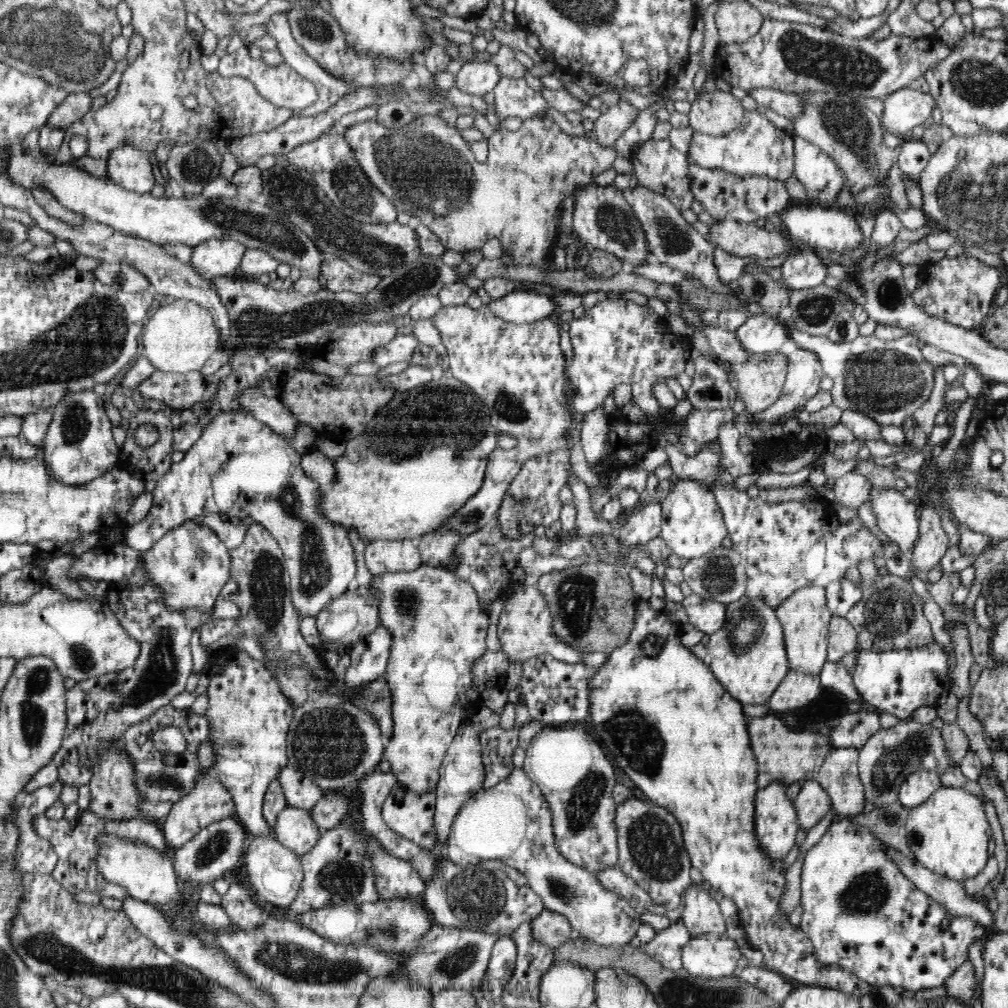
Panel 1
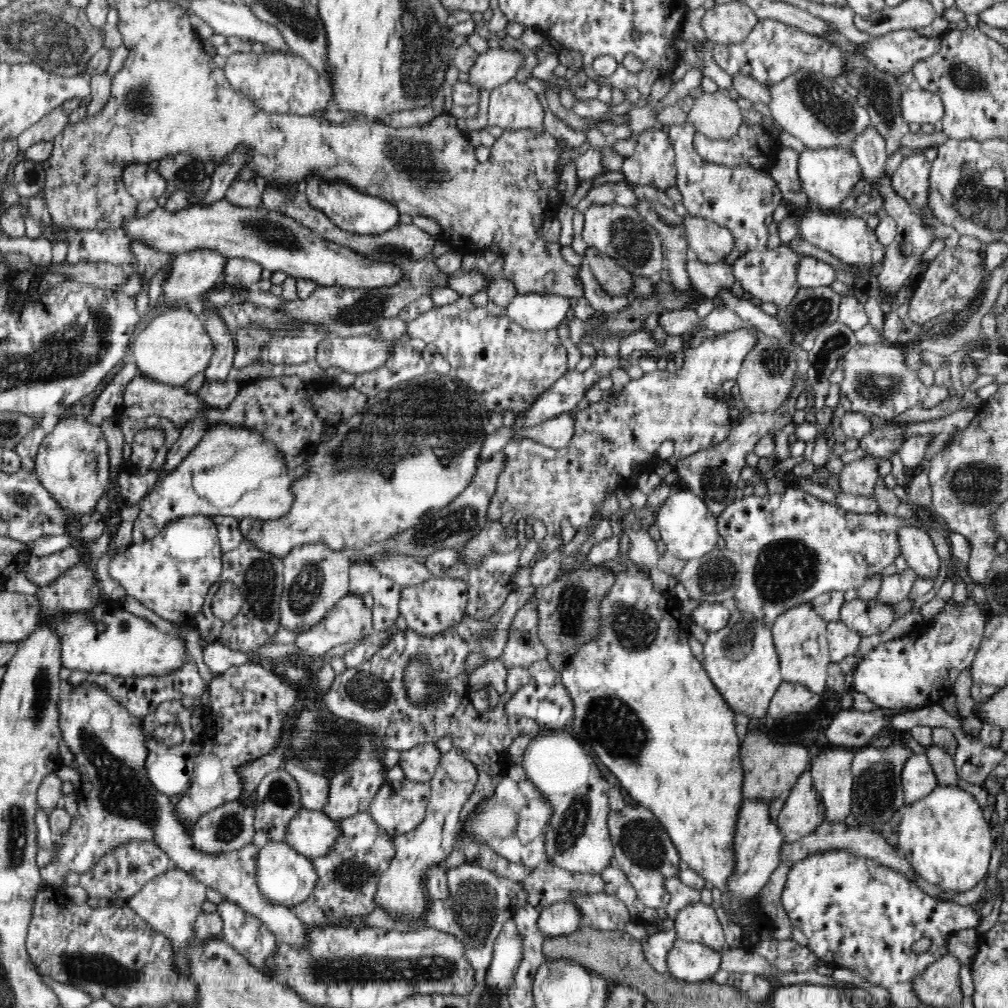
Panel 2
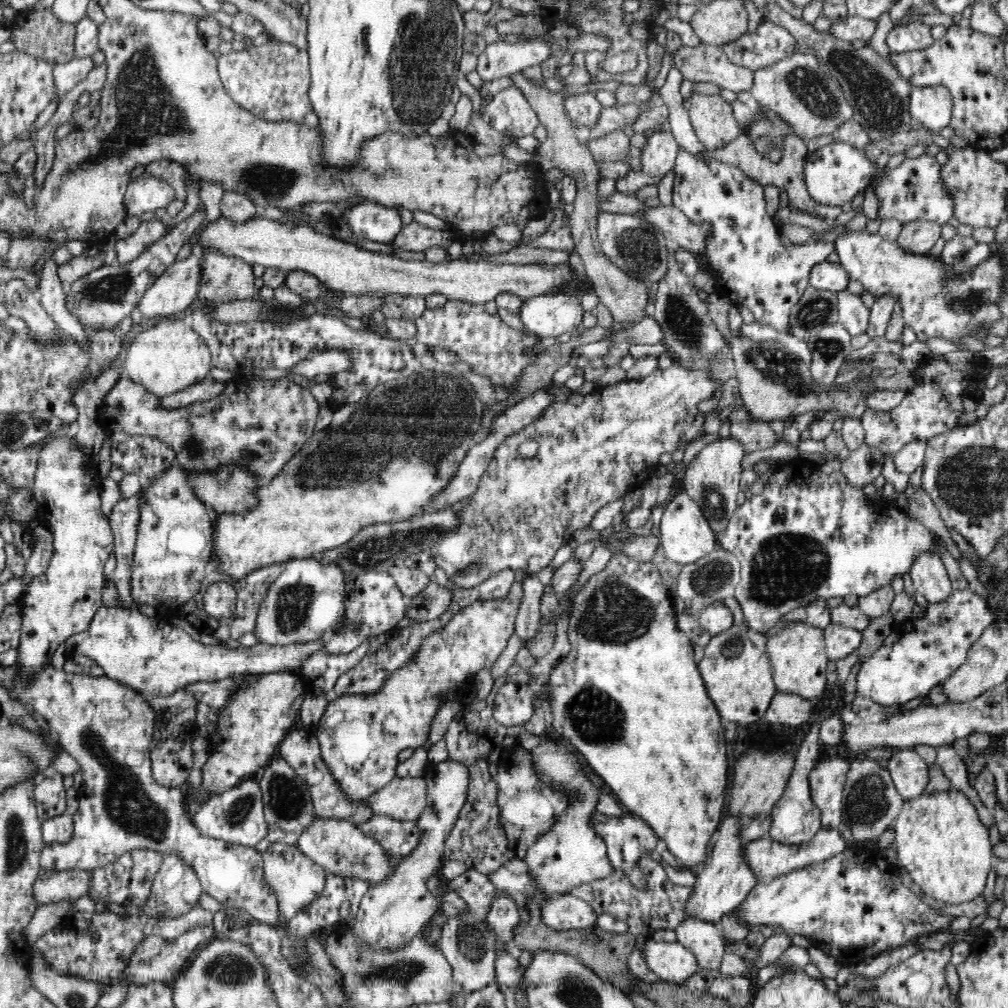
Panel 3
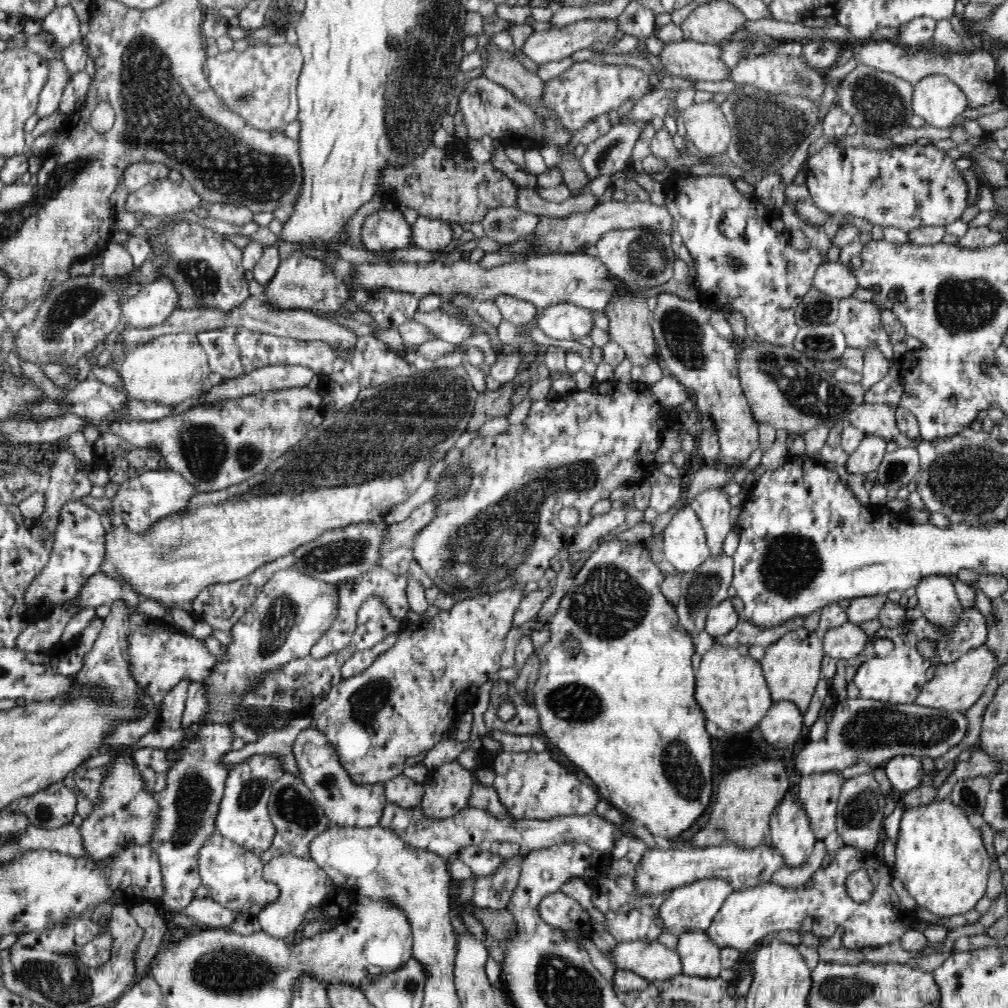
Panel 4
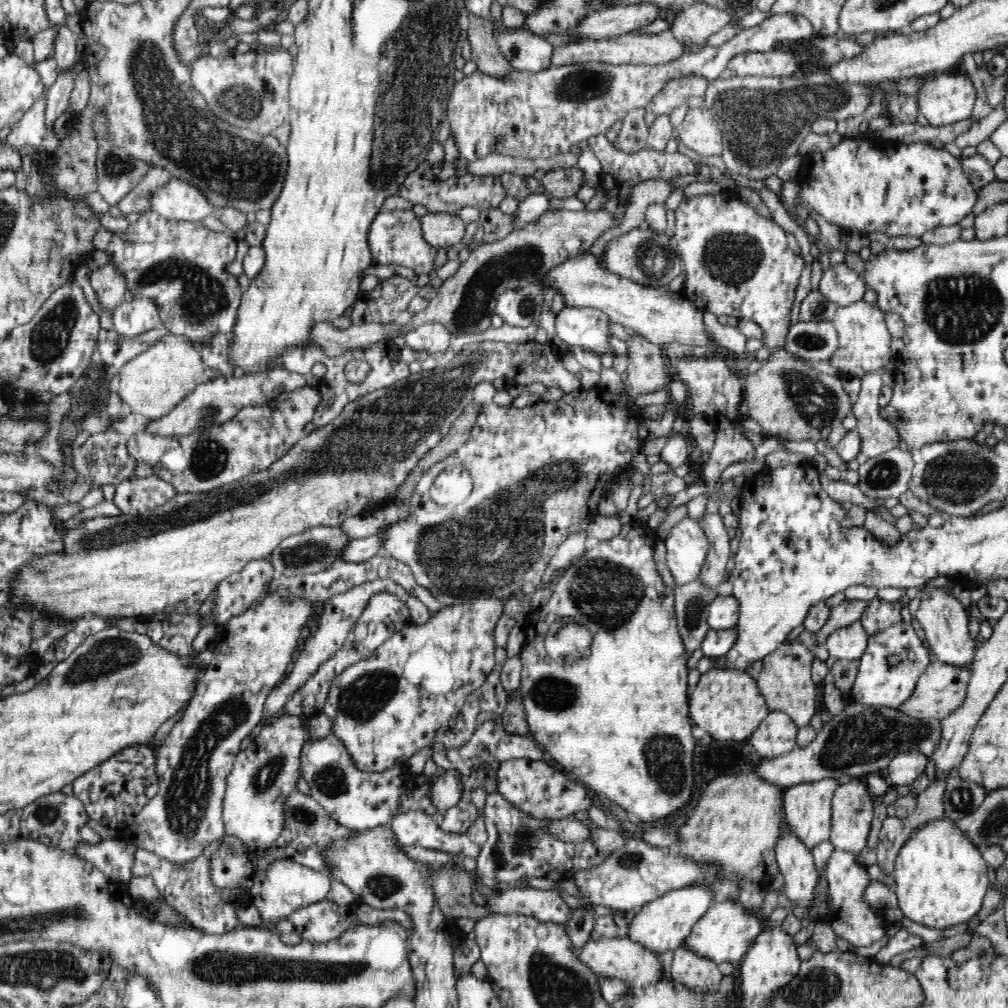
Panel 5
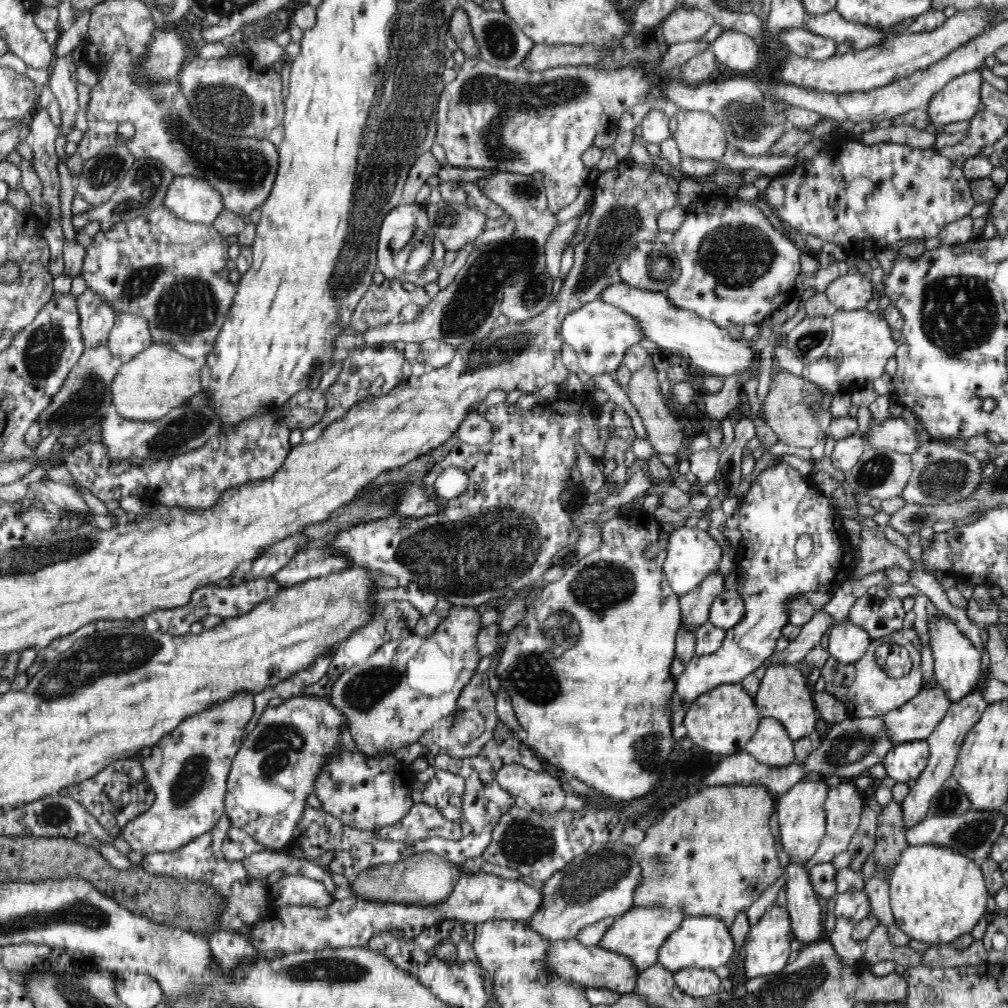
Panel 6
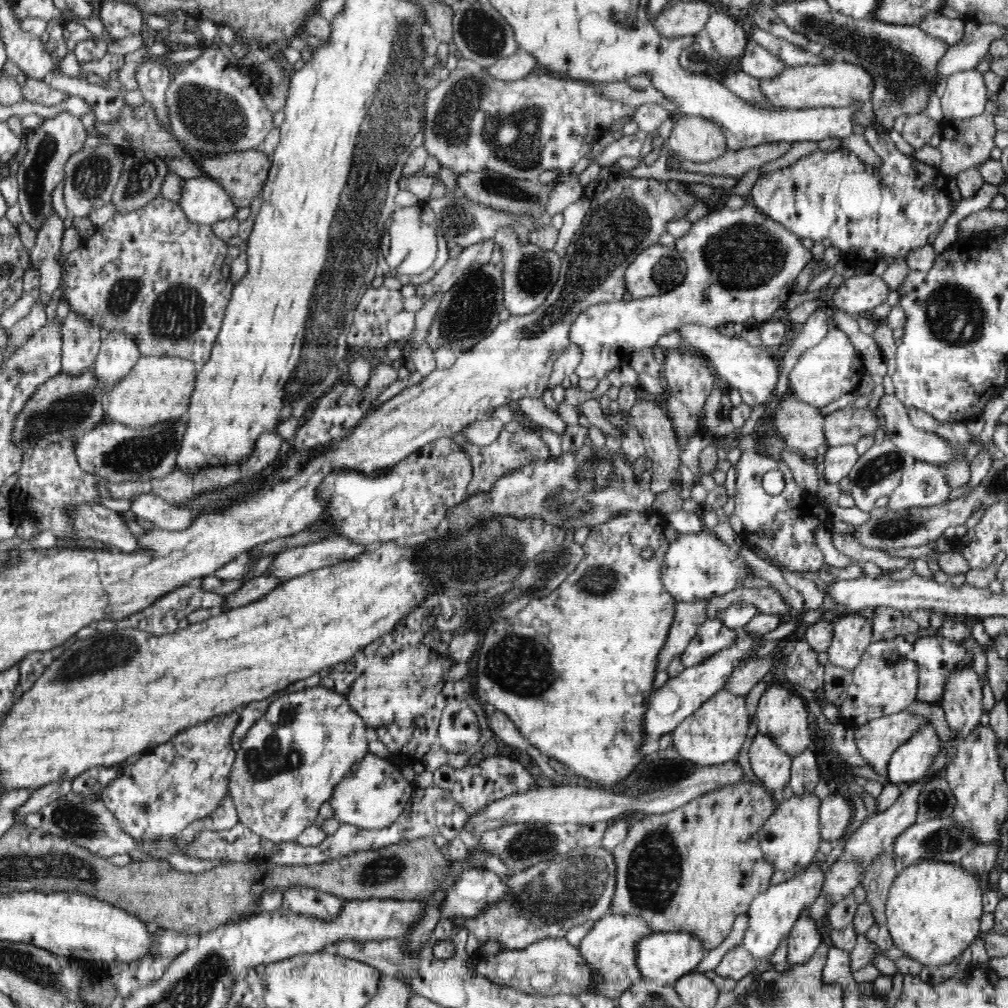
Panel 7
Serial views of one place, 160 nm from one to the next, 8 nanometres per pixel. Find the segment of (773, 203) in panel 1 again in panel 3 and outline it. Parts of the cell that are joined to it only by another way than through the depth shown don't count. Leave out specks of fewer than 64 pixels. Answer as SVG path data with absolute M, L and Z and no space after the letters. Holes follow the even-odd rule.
M679 148L673 169L675 174L672 189L673 204L694 224L710 227L705 257L709 265L708 270L716 281L716 294L725 297L740 308L746 306L754 313L756 322L785 330L790 334L788 322L790 322L792 308L806 291L812 268L827 261L828 256L835 252L834 240L832 242L814 240L792 250L784 248L784 243L780 241L779 229L774 224L773 217L766 211L764 187L759 182L748 178L735 166L717 161L704 162L698 160L697 155Z

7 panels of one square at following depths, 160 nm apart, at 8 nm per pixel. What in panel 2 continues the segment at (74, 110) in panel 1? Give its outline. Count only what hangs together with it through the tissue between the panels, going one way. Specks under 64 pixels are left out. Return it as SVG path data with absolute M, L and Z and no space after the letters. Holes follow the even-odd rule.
M61 106L49 112L44 118L17 136L19 150L26 150L32 144L42 142L42 140L52 141L68 125L68 115L64 113Z

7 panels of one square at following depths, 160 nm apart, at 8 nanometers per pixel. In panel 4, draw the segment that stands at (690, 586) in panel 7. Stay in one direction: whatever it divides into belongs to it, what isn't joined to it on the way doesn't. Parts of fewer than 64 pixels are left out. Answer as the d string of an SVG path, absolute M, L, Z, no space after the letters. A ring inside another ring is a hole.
M682 507L663 530L663 549L680 575L696 570L709 557L705 529L693 508Z

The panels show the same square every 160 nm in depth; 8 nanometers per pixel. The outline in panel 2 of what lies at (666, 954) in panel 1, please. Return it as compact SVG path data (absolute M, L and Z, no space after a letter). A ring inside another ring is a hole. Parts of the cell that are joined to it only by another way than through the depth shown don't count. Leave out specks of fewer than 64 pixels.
M673 927L670 929L660 929L657 933L647 935L640 940L645 960L652 965L654 970L661 974L667 972L666 957L676 939L678 938Z

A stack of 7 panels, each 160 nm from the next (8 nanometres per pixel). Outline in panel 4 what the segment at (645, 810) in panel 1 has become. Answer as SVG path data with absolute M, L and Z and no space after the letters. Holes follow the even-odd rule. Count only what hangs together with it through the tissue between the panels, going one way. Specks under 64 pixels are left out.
M388 802L384 806L384 810L382 810L380 825L394 831L407 844L421 850L437 853L442 859L447 861L460 848L474 844L486 846L490 842L494 842L494 840L518 843L522 854L528 854L535 849L544 849L550 845L562 842L585 842L586 845L589 845L596 852L610 854L611 848L616 844L614 834L616 832L625 833L624 830L604 820L596 812L584 815L557 816L550 820L514 819L512 816L508 816L504 820L498 820L488 811L467 805L457 817L436 821L426 818L420 806L414 808L414 810L403 810L402 807Z

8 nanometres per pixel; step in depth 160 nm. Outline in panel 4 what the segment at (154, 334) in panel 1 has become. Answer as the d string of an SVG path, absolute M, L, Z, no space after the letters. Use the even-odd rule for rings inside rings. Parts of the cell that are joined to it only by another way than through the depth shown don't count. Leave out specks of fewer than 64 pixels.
M166 333L132 348L120 368L123 388L130 398L175 406L198 394L208 383L211 369L209 358L196 334Z

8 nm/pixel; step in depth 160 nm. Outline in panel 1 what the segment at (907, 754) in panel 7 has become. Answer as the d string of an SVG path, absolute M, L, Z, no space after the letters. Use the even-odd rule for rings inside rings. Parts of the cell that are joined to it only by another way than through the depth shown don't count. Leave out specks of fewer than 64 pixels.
M932 771L914 772L899 789L898 802L906 808L914 808L926 802L938 788L943 787L938 774Z

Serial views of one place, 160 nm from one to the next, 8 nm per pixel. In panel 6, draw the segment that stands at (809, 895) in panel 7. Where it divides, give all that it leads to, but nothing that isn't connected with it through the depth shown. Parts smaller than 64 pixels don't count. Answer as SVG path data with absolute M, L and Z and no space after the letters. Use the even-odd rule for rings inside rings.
M772 903L771 907L760 917L760 920L751 925L742 946L742 958L744 962L744 972L749 979L759 976L778 974L788 963L790 954L790 940L792 940L791 920L788 916L786 906L778 906Z

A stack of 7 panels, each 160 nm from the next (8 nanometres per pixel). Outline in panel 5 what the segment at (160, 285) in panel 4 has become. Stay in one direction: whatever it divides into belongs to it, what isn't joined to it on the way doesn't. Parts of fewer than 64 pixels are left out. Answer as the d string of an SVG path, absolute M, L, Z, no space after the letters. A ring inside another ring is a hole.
M154 299L125 300L113 313L116 332L122 336L138 336L142 332L161 326L160 311Z

